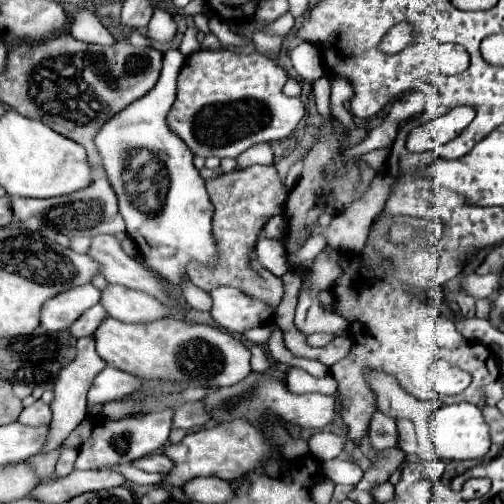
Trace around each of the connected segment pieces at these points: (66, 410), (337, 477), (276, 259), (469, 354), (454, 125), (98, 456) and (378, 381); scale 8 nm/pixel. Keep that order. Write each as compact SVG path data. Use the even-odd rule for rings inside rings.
M92 336L80 338L78 344L76 344L76 358L70 364L66 364L66 368L62 368L62 372L56 376L56 382L54 382L54 400L50 402L50 410L54 414L54 418L52 418L52 422L48 426L48 438L46 438L40 454L58 450L62 446L62 442L70 436L70 432L84 420L84 416L86 416L86 392L88 392L94 376L104 366L106 366L106 362L96 354L94 338Z
M328 460L324 462L326 476L336 484L358 484L364 476L360 466L352 460Z
M258 240L256 254L258 254L258 262L266 270L284 270L284 274L288 272L286 270L286 252L278 240Z
M466 344L466 346L458 348L458 350L446 350L446 356L448 356L450 364L466 370L472 376L472 384L464 392L464 398L460 394L456 400L458 402L468 400L472 404L478 402L478 406L482 406L484 404L482 388L488 382L494 382L498 378L498 374L500 374L496 354L484 344Z
M456 106L444 116L438 116L424 124L414 128L406 140L406 148L410 152L428 152L436 150L438 146L444 146L452 138L456 138L476 116L476 108L472 106Z
M166 408L166 410L158 410L158 412L148 412L142 416L134 414L134 416L126 416L120 420L100 422L100 426L96 426L92 430L86 444L80 446L76 468L78 470L96 470L96 468L110 466L110 464L124 464L124 462L132 462L136 458L142 458L142 456L148 456L148 454L160 450L168 442L168 434L172 430L172 418L174 418L174 410Z
M366 370L366 382L376 394L378 408L392 418L408 418L412 422L428 422L440 408L440 402L422 402L410 396L398 380L388 372Z

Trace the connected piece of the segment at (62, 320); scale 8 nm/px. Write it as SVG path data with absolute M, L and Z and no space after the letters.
M84 284L78 288L70 288L50 298L40 312L40 326L52 332L60 332L70 328L70 324L88 308L98 304L100 290L92 284Z

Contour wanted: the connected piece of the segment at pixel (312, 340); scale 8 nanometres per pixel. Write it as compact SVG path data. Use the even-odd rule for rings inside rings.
M316 332L316 334L308 336L308 344L310 346L326 346L332 340L334 340L334 334L328 334L328 332Z

